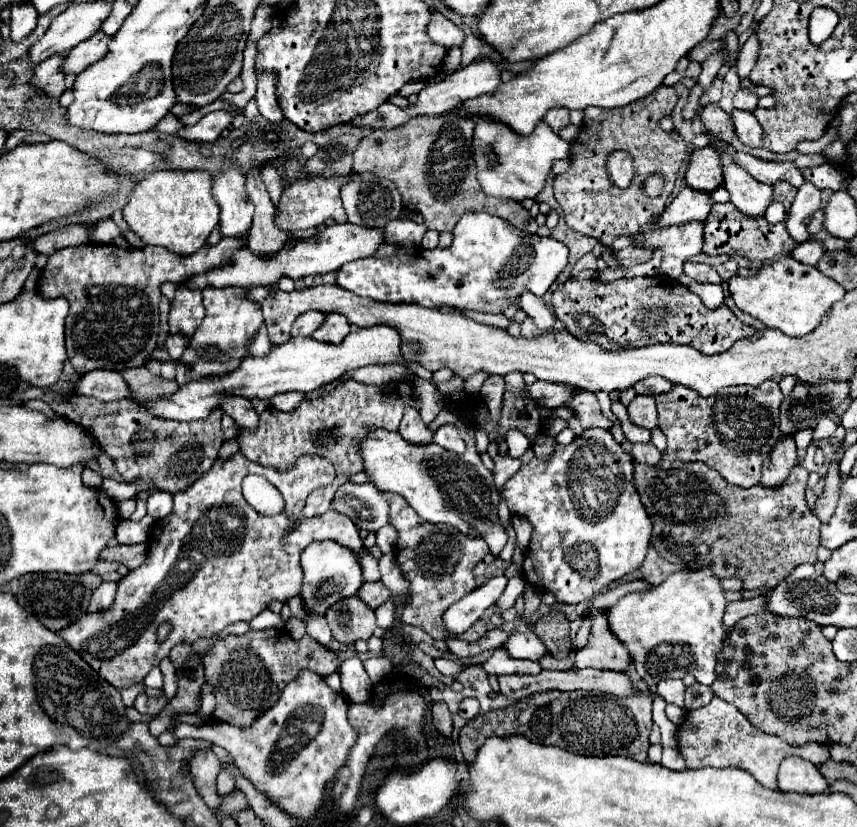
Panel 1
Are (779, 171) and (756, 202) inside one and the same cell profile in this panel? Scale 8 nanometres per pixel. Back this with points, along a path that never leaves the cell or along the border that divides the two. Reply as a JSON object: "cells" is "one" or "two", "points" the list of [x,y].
{"cells":"two","points":[[710,138],[719,143],[732,157],[732,160],[738,166],[747,170],[754,180],[762,182],[762,184],[773,185]]}

